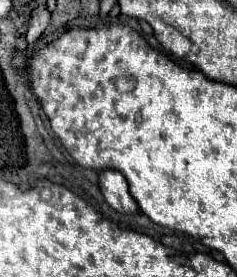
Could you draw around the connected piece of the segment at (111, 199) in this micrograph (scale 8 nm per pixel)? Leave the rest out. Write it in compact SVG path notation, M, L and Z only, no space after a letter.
M117 169L99 171L99 187L105 201L119 213L135 213L137 205L129 193L127 179Z

